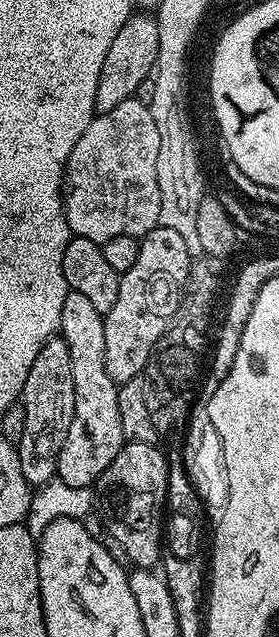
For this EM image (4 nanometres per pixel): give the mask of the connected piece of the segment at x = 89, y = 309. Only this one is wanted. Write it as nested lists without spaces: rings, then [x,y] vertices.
[[[68,291],[65,303],[61,303],[61,319],[58,332],[69,347],[69,360],[73,366],[73,423],[65,435],[61,455],[57,463],[57,477],[60,482],[74,491],[94,486],[96,479],[117,459],[117,451],[125,443],[119,410],[119,386],[109,379],[105,371],[105,323],[104,314],[93,307],[85,295]]]

